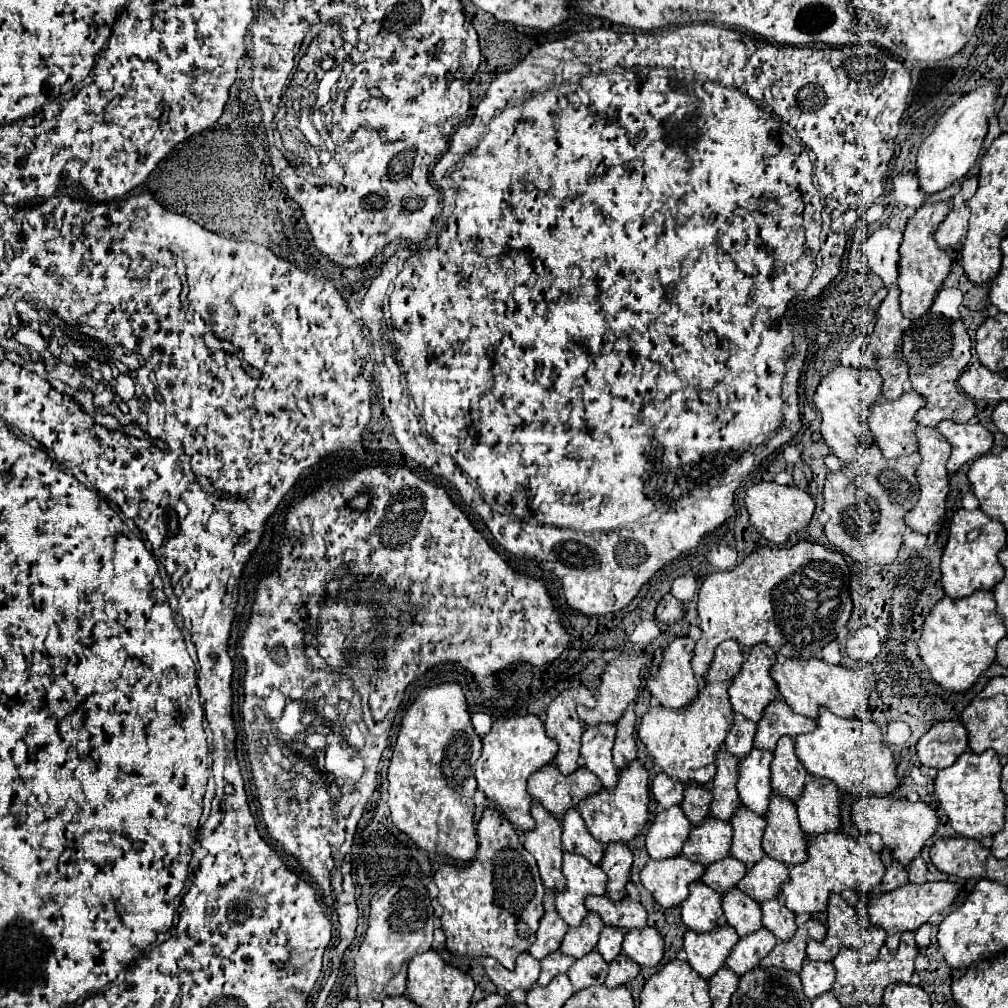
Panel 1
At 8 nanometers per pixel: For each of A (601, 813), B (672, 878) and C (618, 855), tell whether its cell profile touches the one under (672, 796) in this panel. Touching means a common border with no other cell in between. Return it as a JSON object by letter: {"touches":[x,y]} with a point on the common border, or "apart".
{"A":{"touches":[649,788]},"B":"apart","C":"apart"}

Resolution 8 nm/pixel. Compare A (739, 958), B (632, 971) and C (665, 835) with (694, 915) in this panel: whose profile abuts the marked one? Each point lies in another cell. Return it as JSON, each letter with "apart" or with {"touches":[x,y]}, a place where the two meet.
{"A":"apart","B":"apart","C":"apart"}

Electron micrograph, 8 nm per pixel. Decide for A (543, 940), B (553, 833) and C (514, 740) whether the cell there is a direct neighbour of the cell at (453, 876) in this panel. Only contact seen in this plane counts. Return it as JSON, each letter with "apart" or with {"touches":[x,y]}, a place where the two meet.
{"A":{"touches":[536,931]},"B":{"touches":[536,866]},"C":{"touches":[507,820]}}

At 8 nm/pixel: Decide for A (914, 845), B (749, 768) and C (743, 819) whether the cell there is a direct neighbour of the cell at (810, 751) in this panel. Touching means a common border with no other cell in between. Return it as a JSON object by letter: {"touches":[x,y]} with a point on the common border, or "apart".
{"A":{"touches":[874,796]},"B":"apart","C":"apart"}

